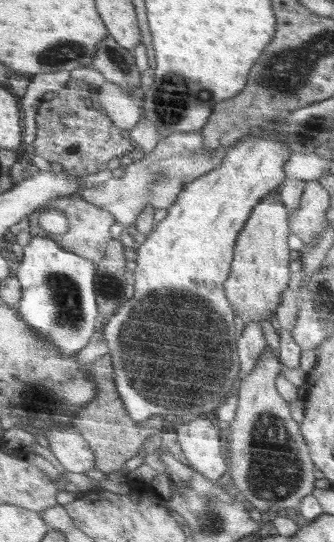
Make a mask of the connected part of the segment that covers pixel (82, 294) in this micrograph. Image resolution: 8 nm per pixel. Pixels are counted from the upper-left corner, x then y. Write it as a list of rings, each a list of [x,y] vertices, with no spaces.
[[[47,234],[33,236],[24,246],[23,261],[16,278],[23,290],[17,309],[36,334],[44,335],[61,346],[63,354],[83,350],[95,332],[97,304],[95,304],[95,264],[93,260],[65,250]]]

